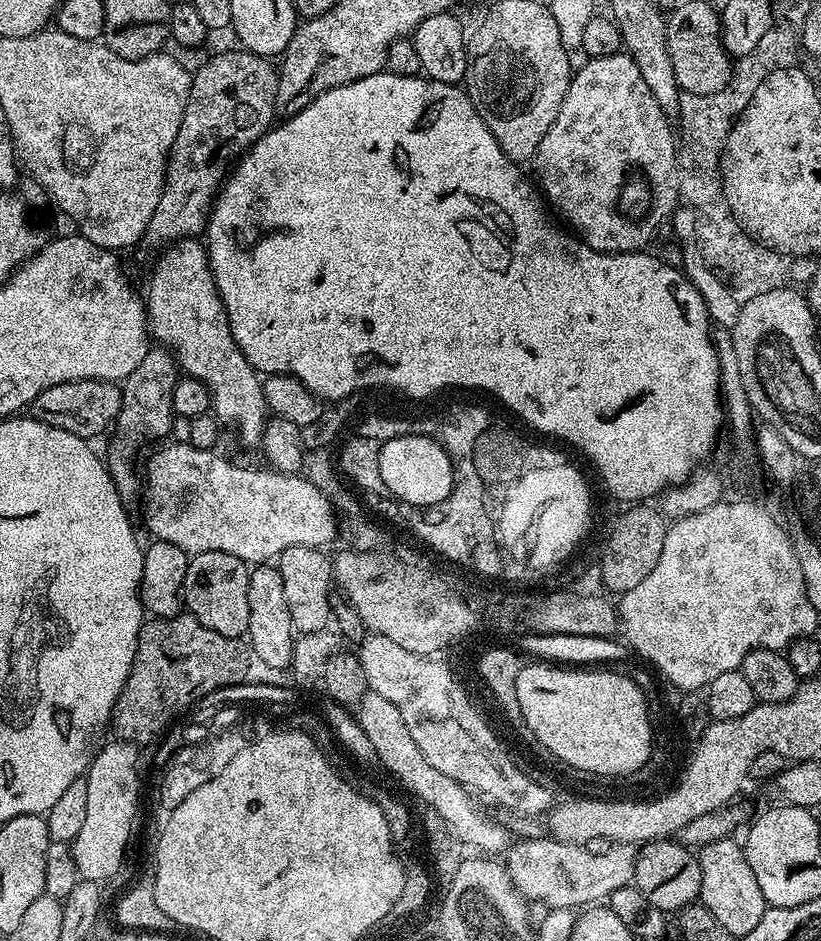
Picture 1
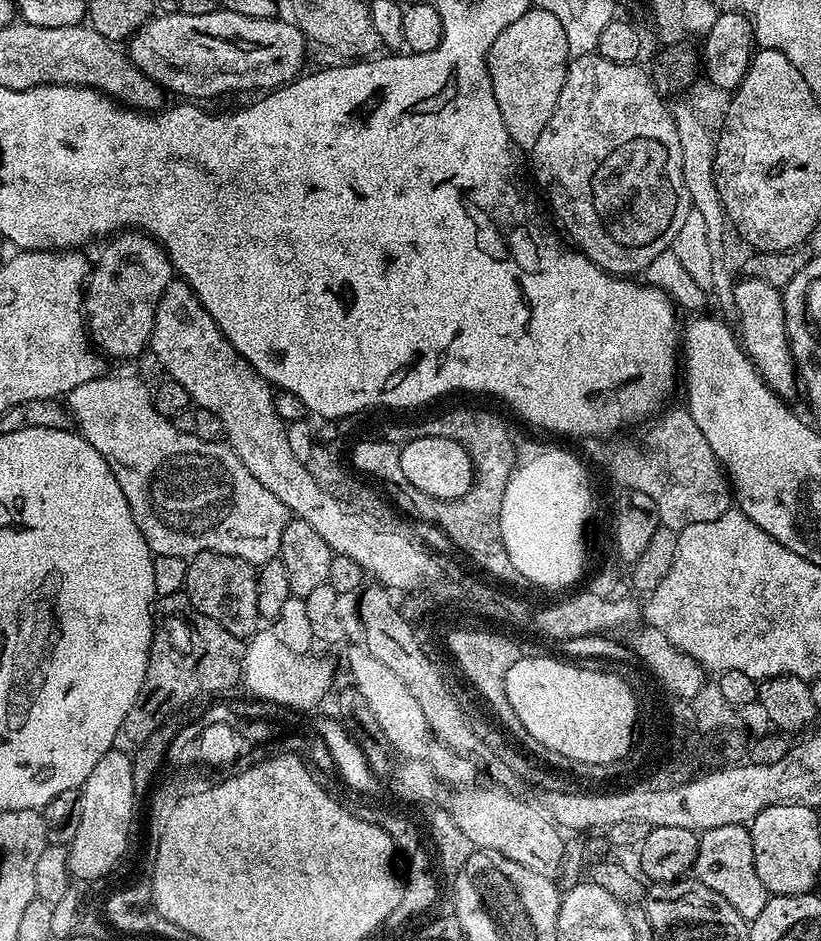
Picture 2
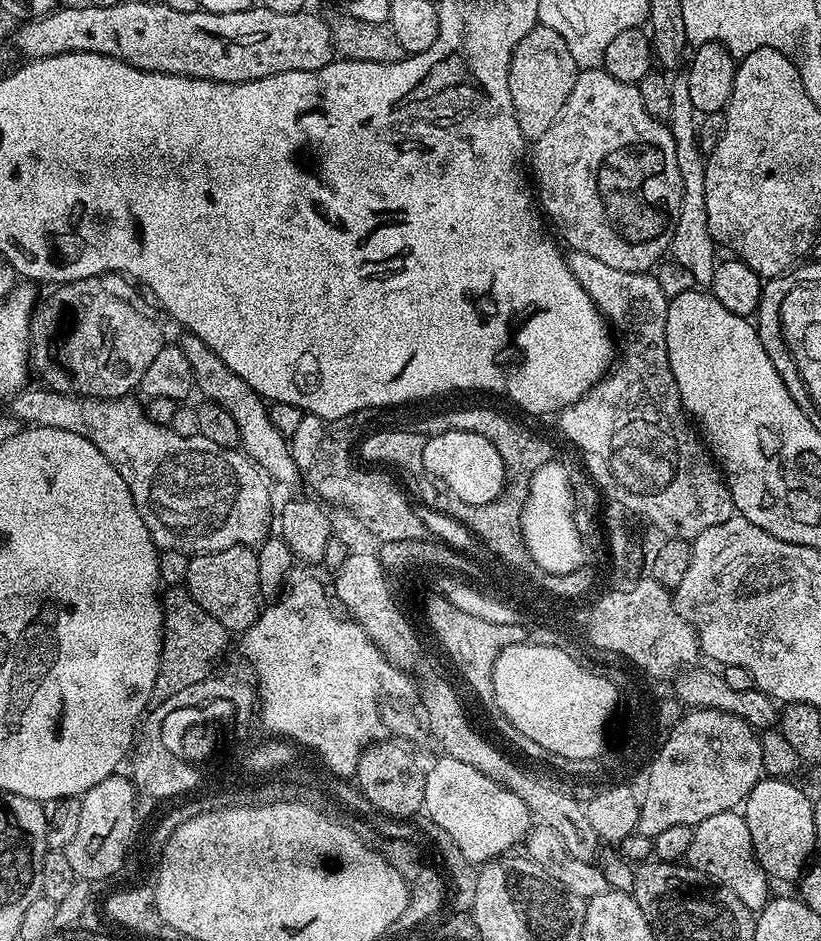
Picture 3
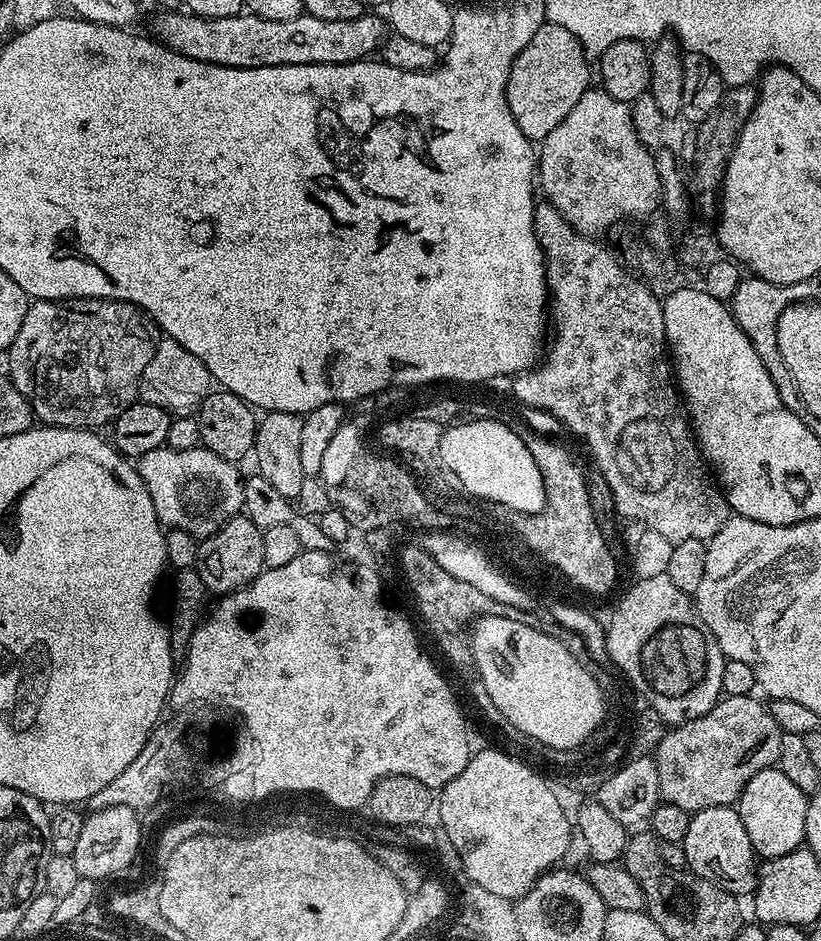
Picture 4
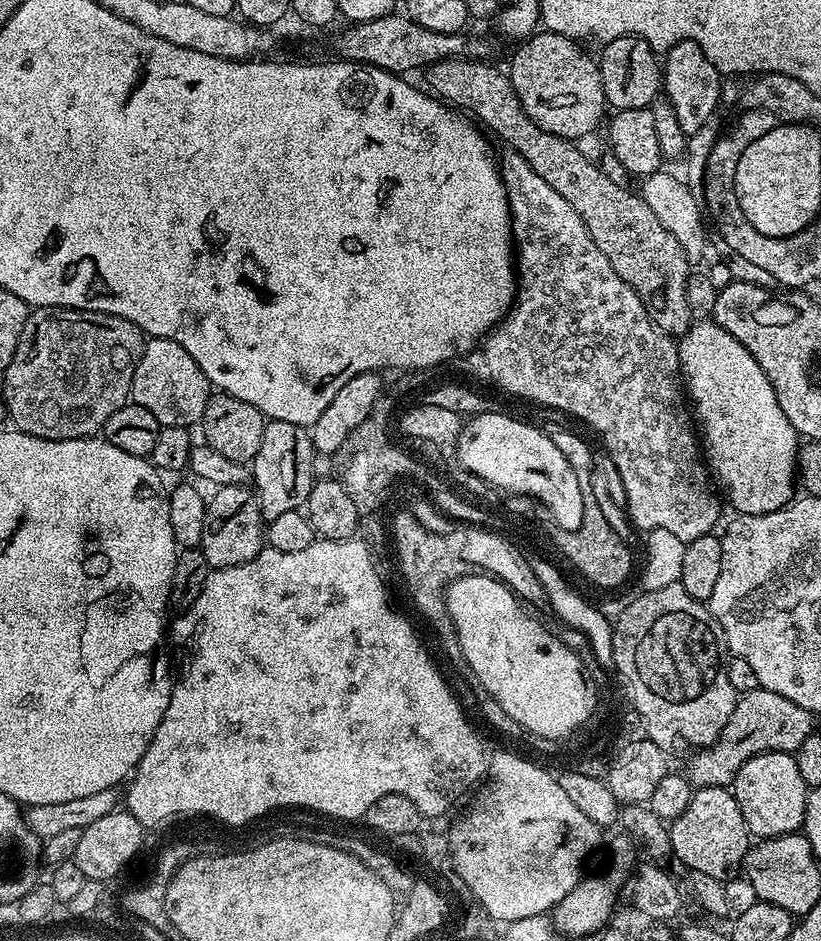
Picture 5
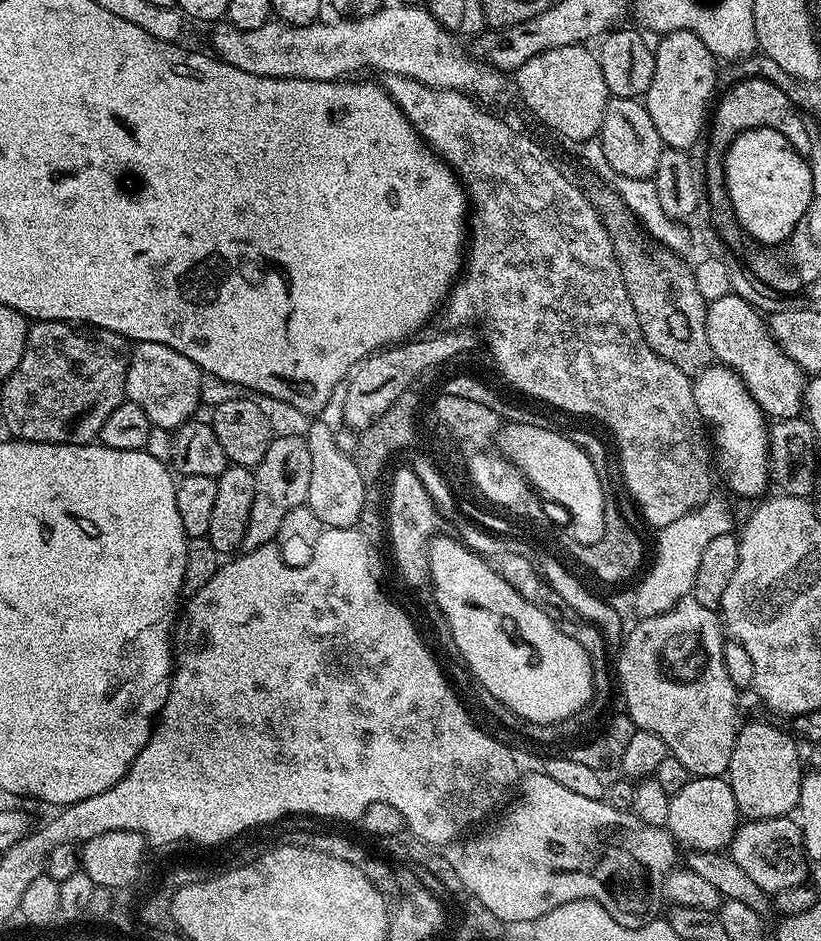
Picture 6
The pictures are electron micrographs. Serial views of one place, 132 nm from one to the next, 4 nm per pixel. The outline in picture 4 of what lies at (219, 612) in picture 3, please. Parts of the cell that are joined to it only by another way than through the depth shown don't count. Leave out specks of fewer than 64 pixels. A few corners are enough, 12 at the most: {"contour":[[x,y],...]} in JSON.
{"contour":[[230,518],[196,550],[196,573],[217,597],[263,572],[264,533]]}

